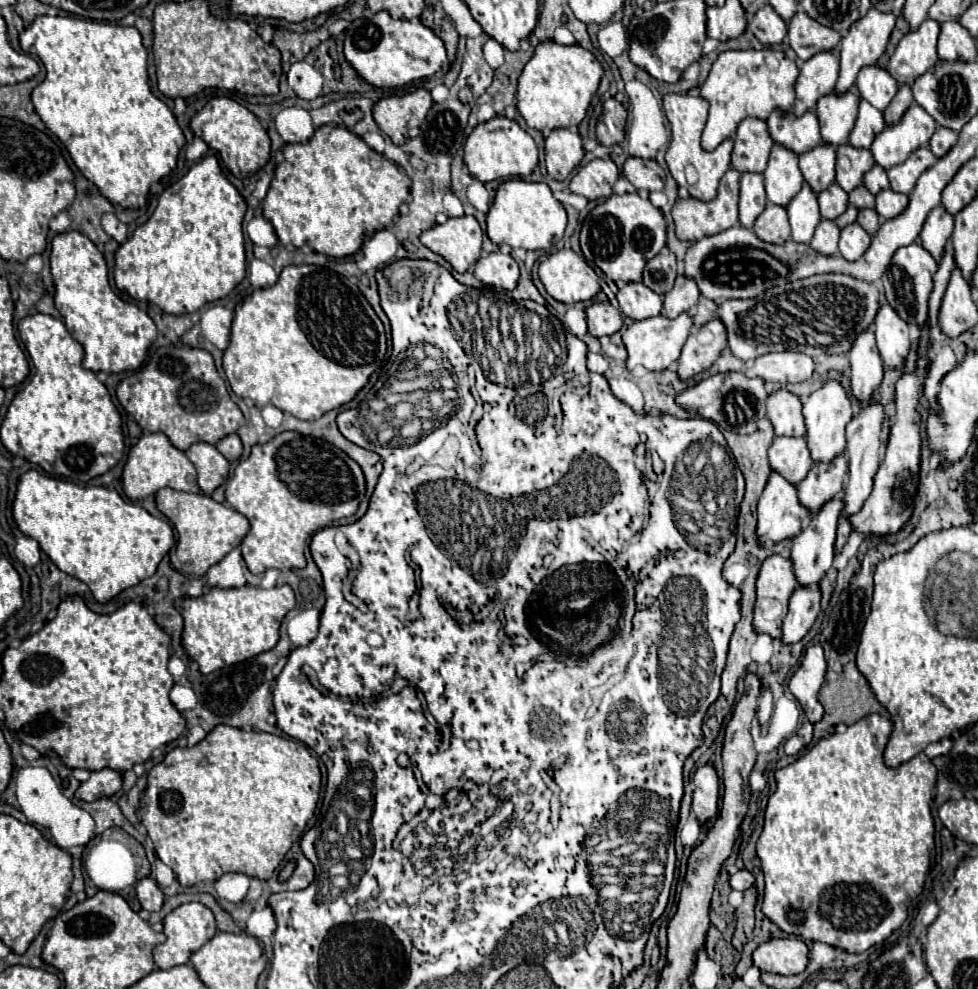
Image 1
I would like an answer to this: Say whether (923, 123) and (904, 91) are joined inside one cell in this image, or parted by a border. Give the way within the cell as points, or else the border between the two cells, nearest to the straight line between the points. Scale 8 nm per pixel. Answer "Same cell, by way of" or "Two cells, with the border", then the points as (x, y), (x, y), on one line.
Two cells, with the border (886, 126), (894, 126), (896, 123), (899, 123), (900, 119), (903, 117), (903, 114), (905, 114), (905, 112), (914, 103)

